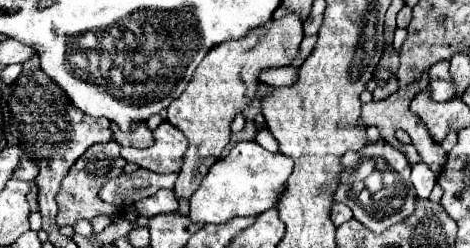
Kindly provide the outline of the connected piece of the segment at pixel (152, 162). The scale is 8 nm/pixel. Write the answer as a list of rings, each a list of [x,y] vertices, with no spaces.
[[[164,121],[154,131],[154,145],[146,149],[122,147],[122,157],[128,163],[136,163],[142,169],[150,169],[154,173],[176,173],[182,165],[184,151],[188,141],[180,129]]]

